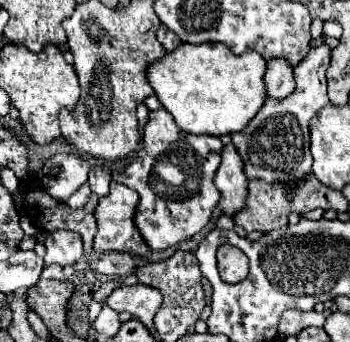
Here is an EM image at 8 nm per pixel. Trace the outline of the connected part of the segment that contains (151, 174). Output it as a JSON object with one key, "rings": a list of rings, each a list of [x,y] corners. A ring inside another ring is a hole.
{"rings":[[[165,108],[149,112],[149,124],[143,128],[141,150],[137,152],[137,158],[133,160],[133,164],[129,164],[129,168],[123,174],[119,174],[119,180],[125,182],[135,192],[139,192],[141,196],[141,202],[135,212],[135,224],[141,236],[145,238],[145,242],[151,246],[151,250],[163,250],[181,240],[187,240],[195,236],[197,232],[201,232],[203,226],[209,222],[211,212],[221,198],[221,192],[213,184],[213,176],[221,164],[221,150],[223,150],[223,144],[217,136],[193,136],[193,134],[181,132],[173,116],[169,116]],[[181,174],[183,174],[183,186],[167,184],[167,180],[177,180],[177,176],[181,178]]]}

